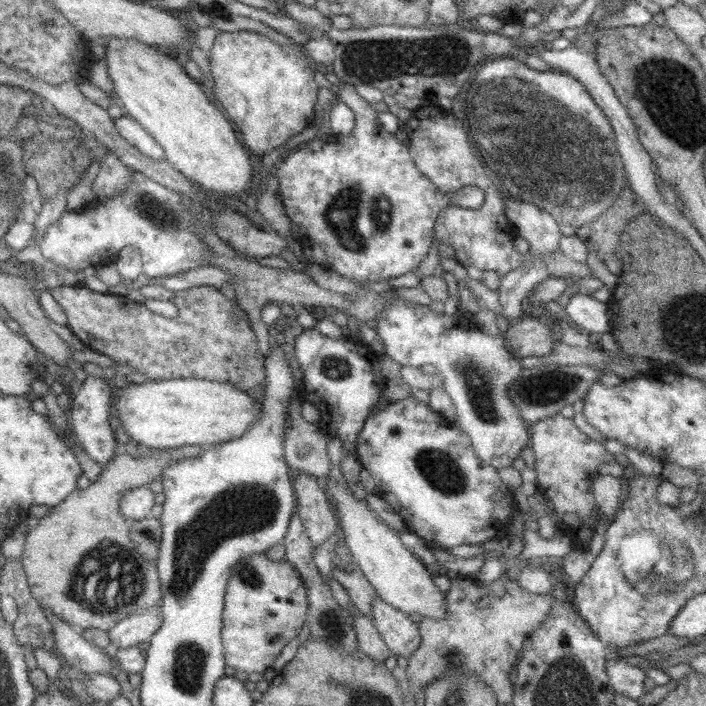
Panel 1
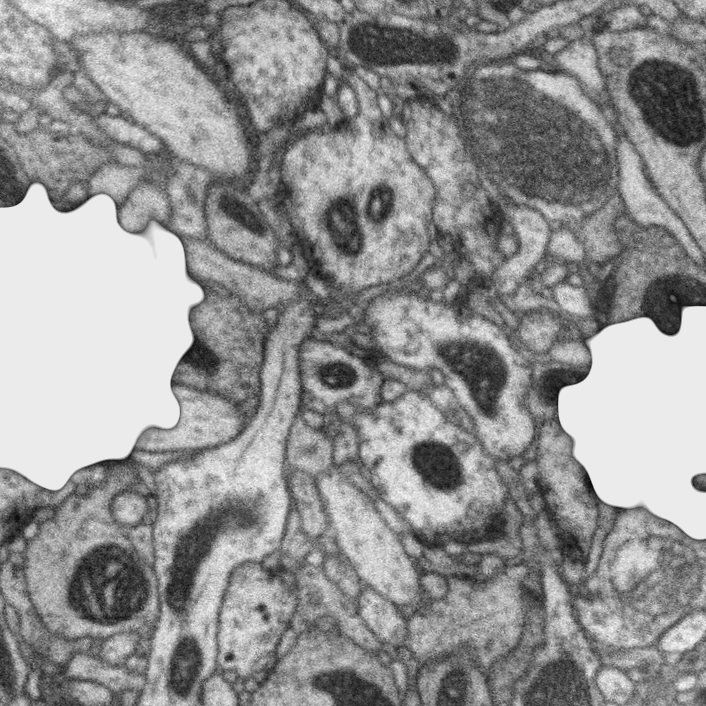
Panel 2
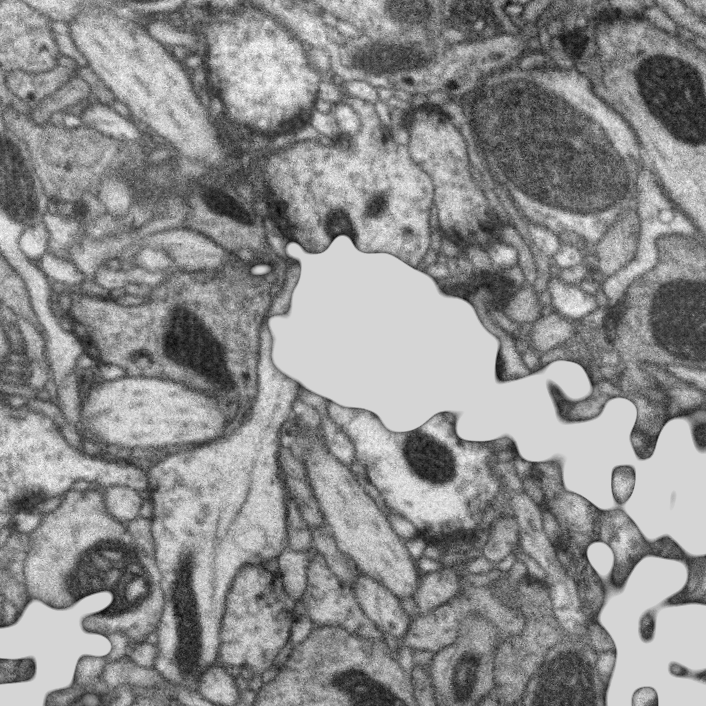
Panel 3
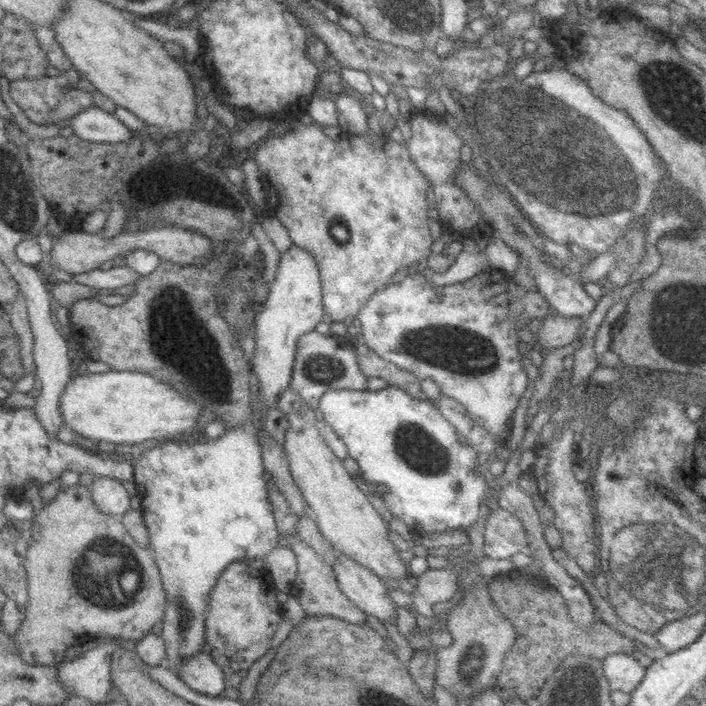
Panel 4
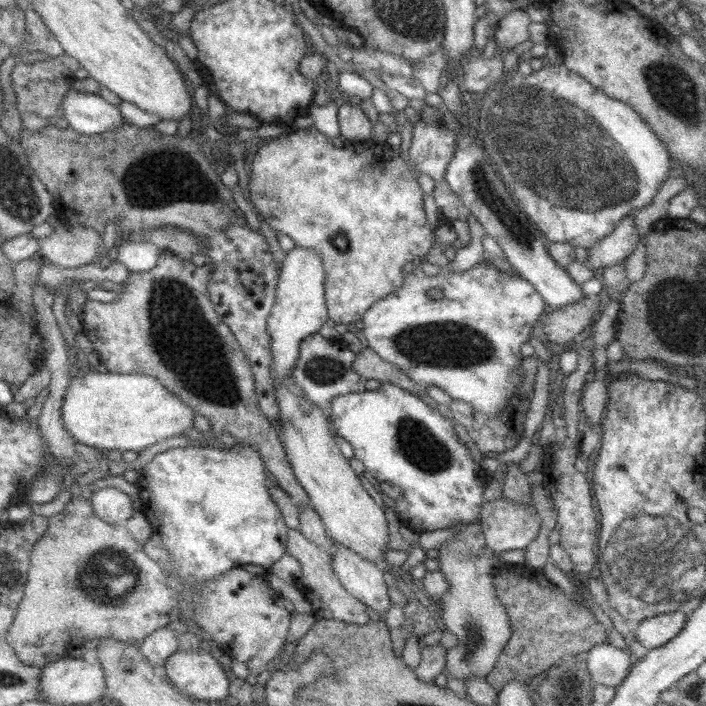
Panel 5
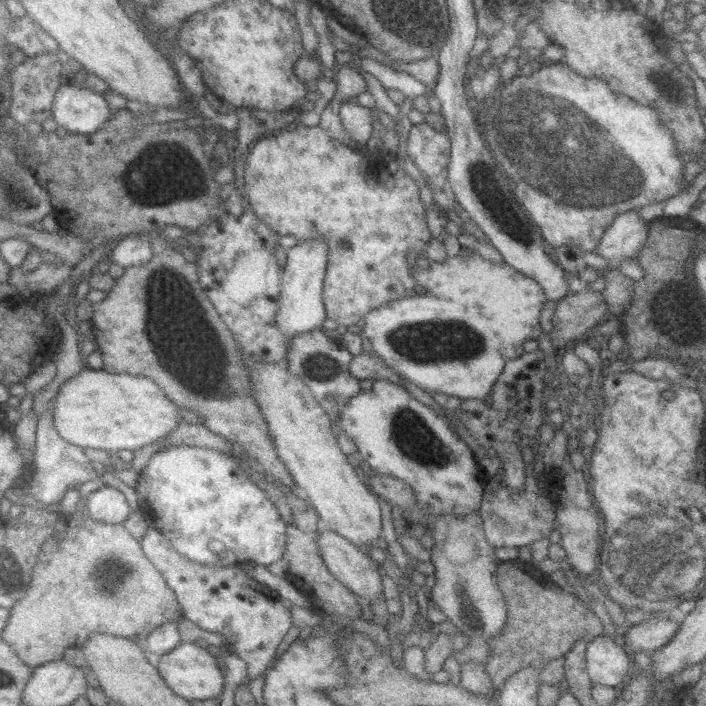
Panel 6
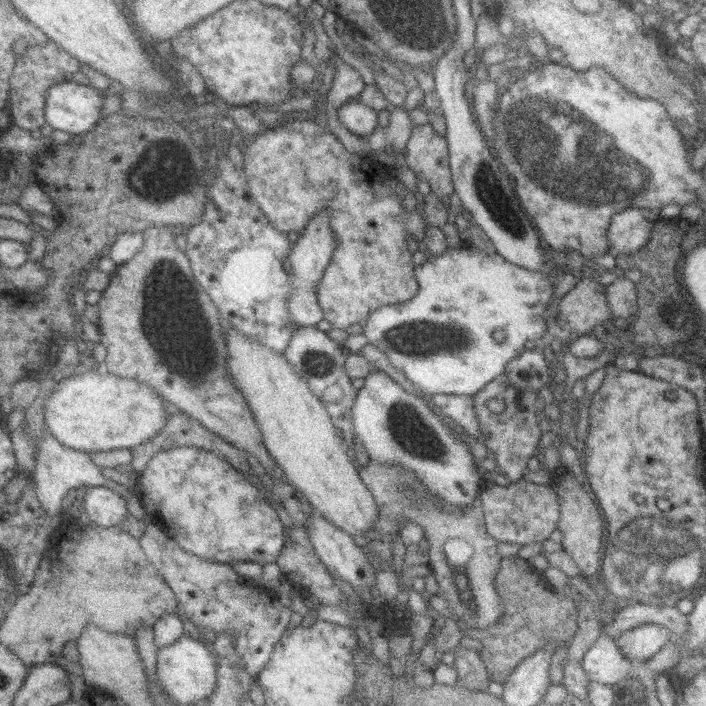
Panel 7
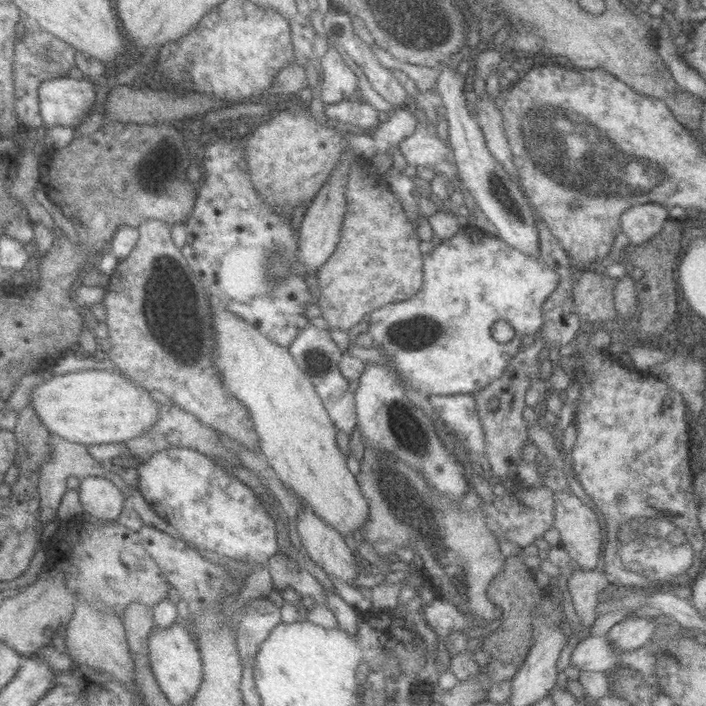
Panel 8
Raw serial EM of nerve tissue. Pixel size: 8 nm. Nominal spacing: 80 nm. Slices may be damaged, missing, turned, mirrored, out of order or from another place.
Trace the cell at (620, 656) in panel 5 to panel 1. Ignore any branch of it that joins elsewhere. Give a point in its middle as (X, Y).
(625, 679)

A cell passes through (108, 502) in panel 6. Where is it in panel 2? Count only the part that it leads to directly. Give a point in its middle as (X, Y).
(129, 509)

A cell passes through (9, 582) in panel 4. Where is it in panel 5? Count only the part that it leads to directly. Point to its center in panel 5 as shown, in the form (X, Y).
(1, 556)

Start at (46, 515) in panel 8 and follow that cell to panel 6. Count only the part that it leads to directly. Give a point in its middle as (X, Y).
(58, 465)

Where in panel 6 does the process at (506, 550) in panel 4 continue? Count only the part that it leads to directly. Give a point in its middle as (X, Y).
(509, 520)

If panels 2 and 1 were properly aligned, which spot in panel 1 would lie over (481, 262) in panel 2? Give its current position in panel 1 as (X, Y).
(484, 268)

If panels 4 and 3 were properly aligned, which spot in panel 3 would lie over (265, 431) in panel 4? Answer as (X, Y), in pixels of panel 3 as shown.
(273, 433)

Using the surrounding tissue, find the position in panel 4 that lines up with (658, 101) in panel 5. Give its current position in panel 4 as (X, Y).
(658, 105)

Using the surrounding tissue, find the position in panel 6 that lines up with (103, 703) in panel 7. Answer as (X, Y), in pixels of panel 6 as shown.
(103, 703)

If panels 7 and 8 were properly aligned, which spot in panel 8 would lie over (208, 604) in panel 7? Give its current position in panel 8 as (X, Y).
(202, 601)

